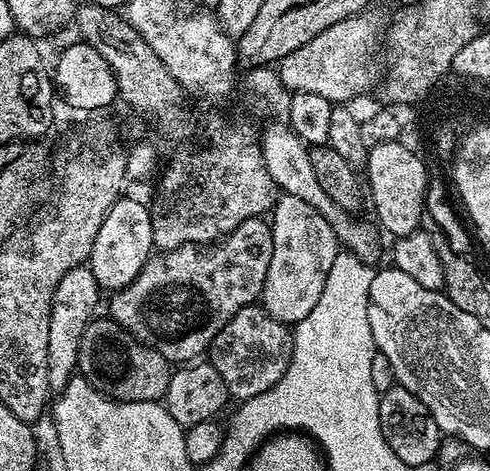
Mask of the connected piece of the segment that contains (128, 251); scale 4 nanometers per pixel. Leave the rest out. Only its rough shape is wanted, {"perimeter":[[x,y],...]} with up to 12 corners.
{"perimeter":[[121,197],[91,250],[99,288],[120,291],[155,247],[150,206]]}

